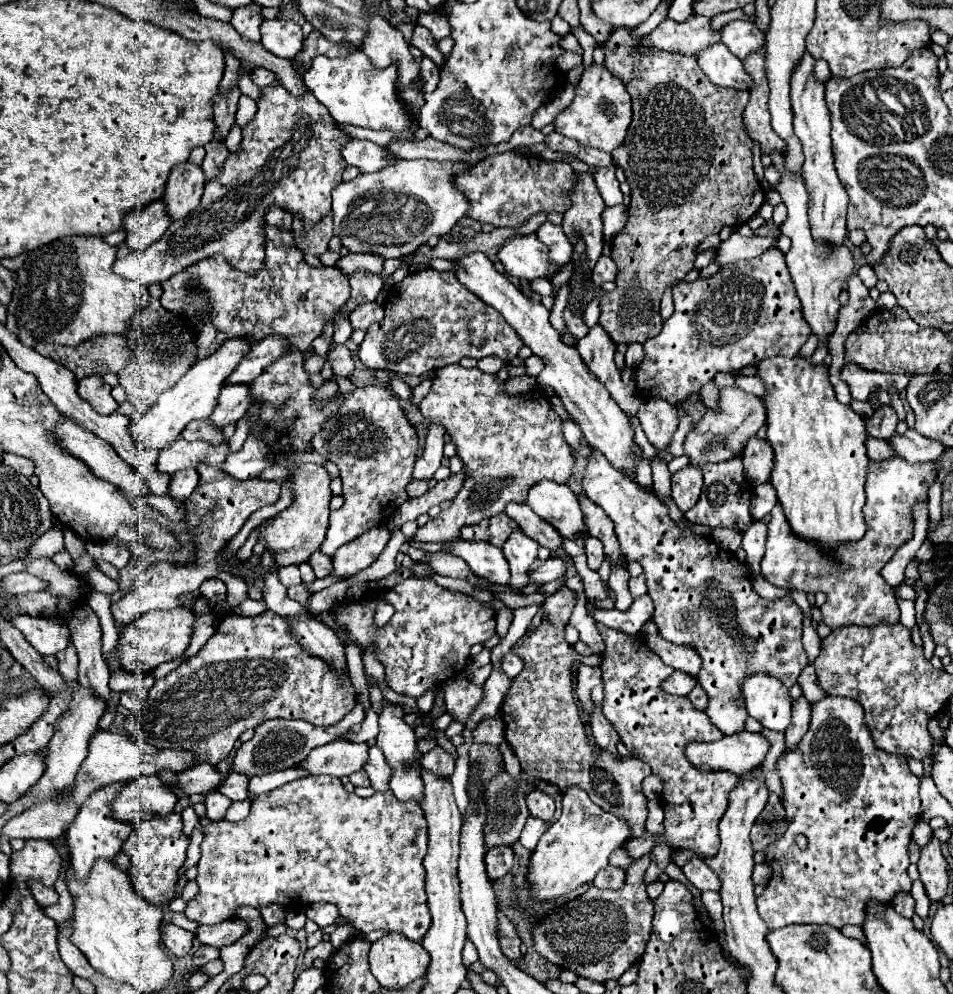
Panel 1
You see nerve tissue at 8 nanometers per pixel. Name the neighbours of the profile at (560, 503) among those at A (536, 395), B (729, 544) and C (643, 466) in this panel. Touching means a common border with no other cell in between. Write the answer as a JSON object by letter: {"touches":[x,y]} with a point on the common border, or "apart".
{"A":{"touches":[539,481]},"B":"apart","C":"apart"}

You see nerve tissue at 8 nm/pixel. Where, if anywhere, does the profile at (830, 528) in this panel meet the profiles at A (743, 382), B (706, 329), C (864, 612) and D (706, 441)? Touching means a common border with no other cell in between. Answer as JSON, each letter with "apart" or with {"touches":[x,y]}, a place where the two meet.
{"A":{"touches":[761,383]},"B":{"touches":[778,355]},"C":{"touches":[841,542]},"D":{"touches":[764,410]}}

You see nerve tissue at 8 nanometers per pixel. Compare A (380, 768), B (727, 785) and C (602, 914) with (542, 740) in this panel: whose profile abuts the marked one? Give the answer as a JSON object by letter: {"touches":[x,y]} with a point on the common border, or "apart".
{"A":"apart","B":{"touches":[644,762]},"C":"apart"}

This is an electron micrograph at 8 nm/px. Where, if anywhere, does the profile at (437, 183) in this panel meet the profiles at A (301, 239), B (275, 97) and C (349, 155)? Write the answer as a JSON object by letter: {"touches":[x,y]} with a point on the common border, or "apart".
{"A":{"touches":[332,223]},"B":{"touches":[331,196]},"C":{"touches":[375,171]}}

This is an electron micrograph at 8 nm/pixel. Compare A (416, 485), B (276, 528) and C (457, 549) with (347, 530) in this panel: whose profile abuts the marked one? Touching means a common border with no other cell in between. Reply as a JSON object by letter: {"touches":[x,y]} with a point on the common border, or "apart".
{"A":{"touches":[406,488]},"B":{"touches":[326,529]},"C":"apart"}

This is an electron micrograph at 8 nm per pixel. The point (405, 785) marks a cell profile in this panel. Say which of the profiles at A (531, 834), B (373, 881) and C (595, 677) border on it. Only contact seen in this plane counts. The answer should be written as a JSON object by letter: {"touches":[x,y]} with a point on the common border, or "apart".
{"A":"apart","B":{"touches":[400,799]},"C":"apart"}

